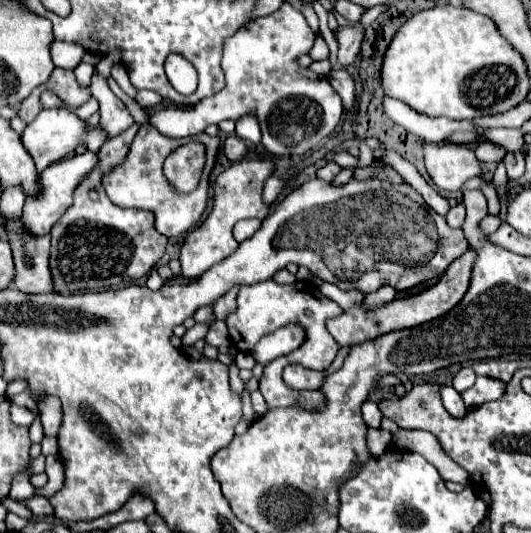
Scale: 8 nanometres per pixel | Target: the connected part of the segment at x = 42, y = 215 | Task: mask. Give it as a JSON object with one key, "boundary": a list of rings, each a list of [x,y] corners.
{"boundary":[[[84,152],[84,154],[76,154],[72,158],[60,160],[58,164],[52,164],[50,168],[46,168],[46,172],[40,174],[40,184],[42,184],[42,194],[38,198],[28,198],[24,204],[24,212],[22,212],[22,228],[26,234],[30,236],[44,236],[50,234],[52,226],[60,220],[60,216],[64,214],[64,210],[72,204],[72,192],[76,188],[76,184],[98,164],[98,156],[94,152]]]}

